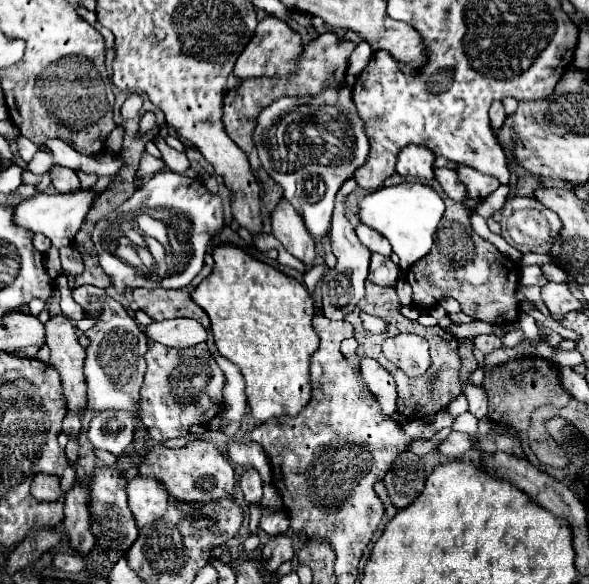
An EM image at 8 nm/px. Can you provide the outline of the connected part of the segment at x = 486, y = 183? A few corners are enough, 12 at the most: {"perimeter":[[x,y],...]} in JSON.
{"perimeter":[[458,165],[468,195],[480,203],[498,189],[498,181]]}

